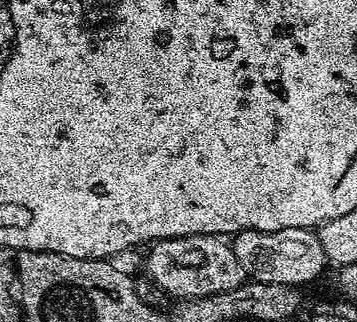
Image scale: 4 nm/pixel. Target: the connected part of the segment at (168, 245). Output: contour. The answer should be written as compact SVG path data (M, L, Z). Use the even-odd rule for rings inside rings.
M222 235L175 236L171 240L158 241L151 250L152 252L147 256L147 272L155 279L157 287L164 288L169 295L175 296L171 298L193 300L198 296L212 296L213 294L221 294L225 290L233 290L245 282L241 262L237 262L235 251Z

